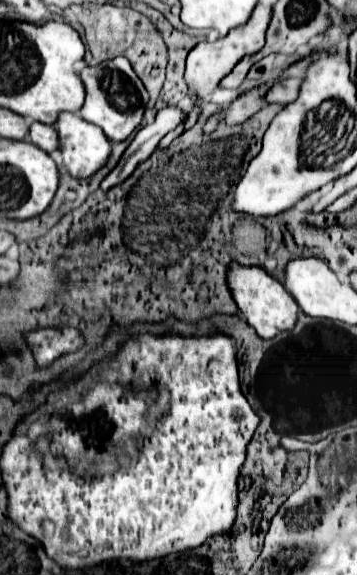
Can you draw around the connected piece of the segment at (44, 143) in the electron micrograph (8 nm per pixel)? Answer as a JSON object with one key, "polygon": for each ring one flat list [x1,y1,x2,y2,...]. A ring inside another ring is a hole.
{"polygon":[[33,123,29,129,29,141,37,147,41,147,47,153,57,151,59,147,59,139,57,139,57,131,55,127,43,125,43,123]]}

